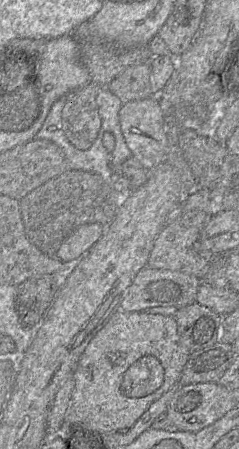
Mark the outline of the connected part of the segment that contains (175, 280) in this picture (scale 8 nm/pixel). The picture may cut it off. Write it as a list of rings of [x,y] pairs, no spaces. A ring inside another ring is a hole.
[[[145,266],[125,291],[118,308],[126,312],[167,306],[180,308],[196,302],[200,284],[201,280],[192,274]]]

